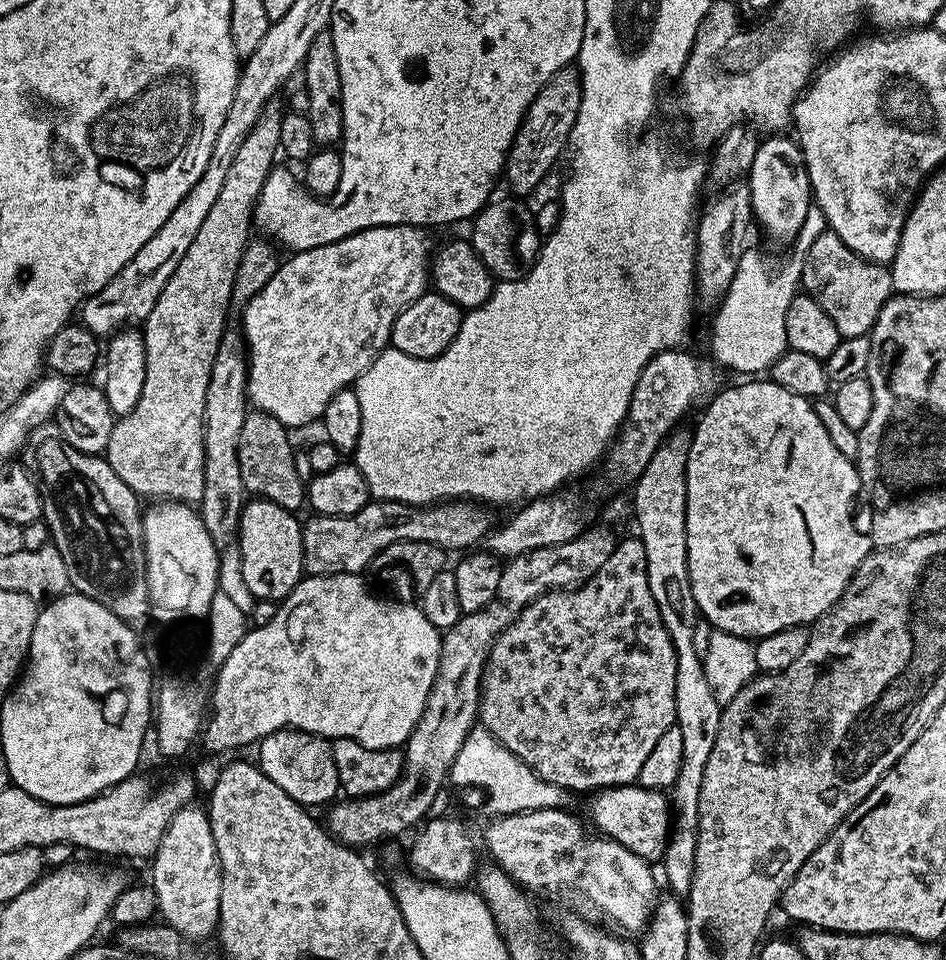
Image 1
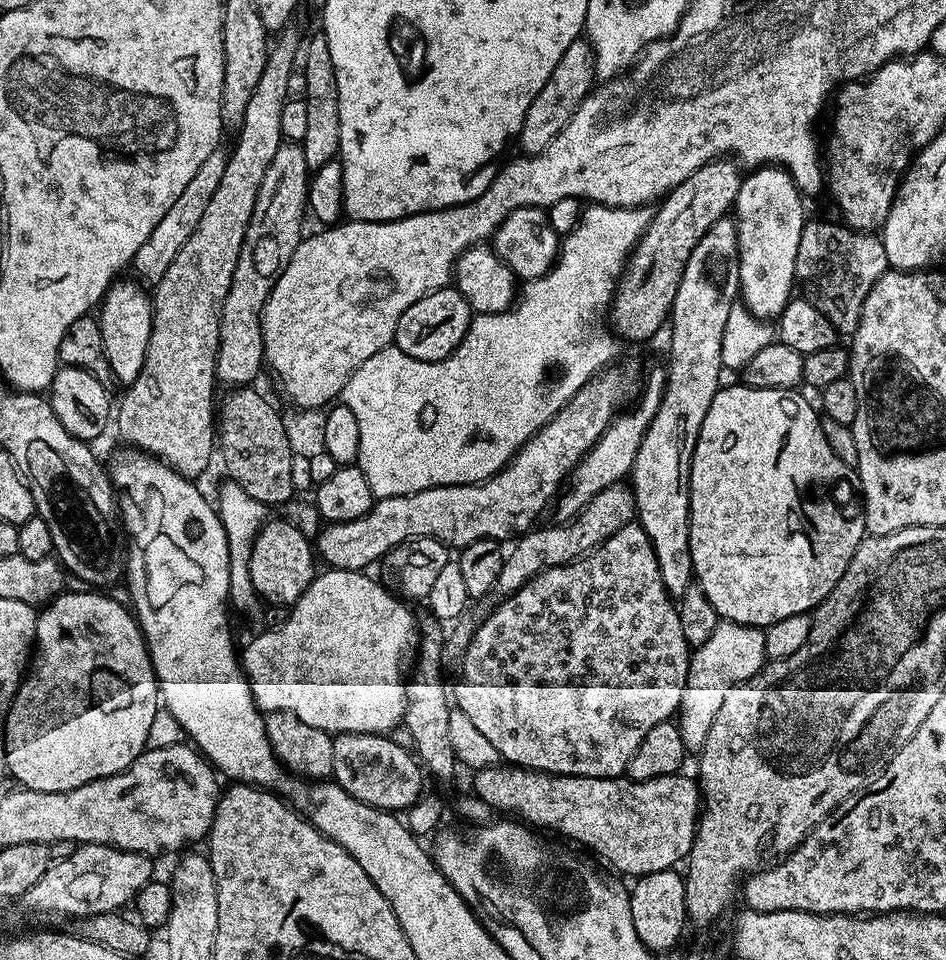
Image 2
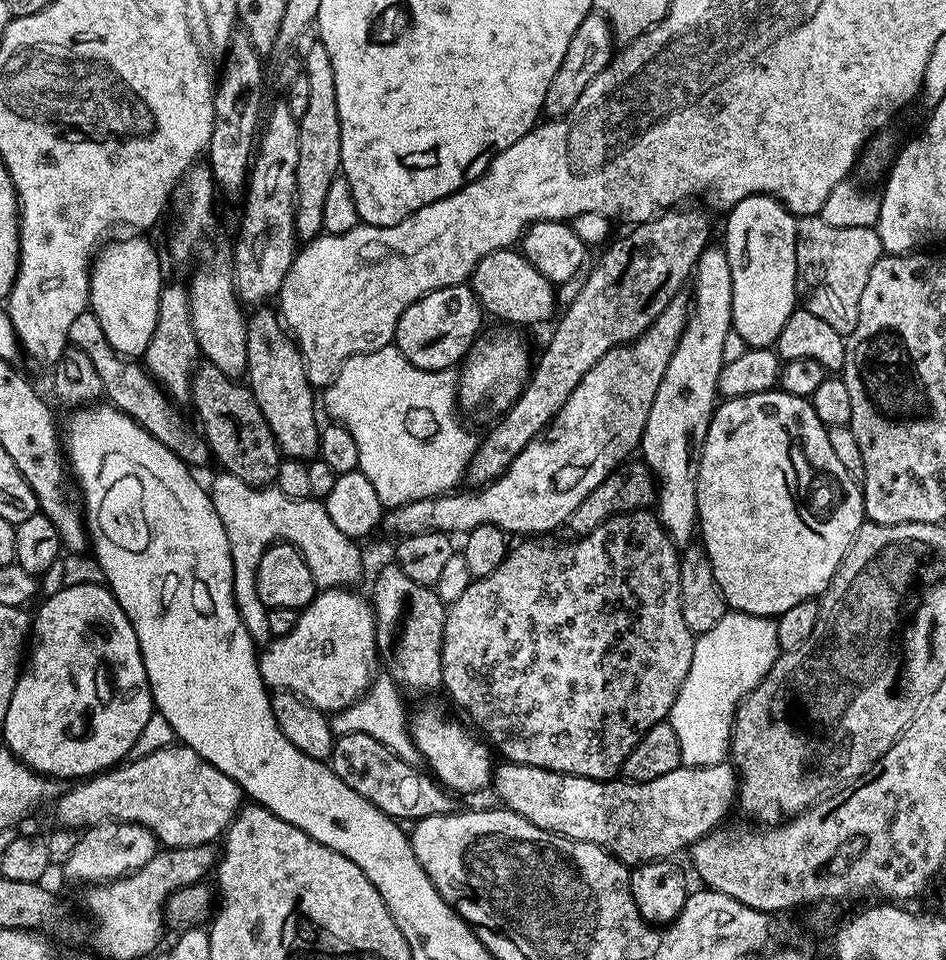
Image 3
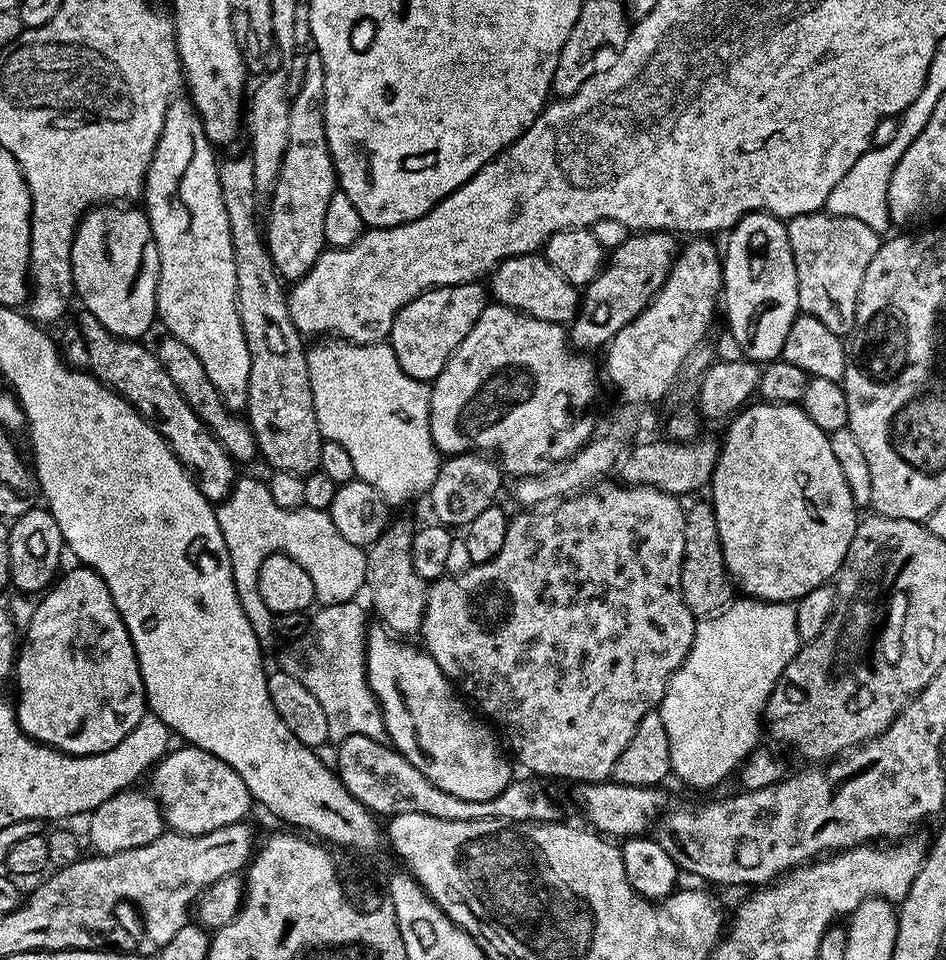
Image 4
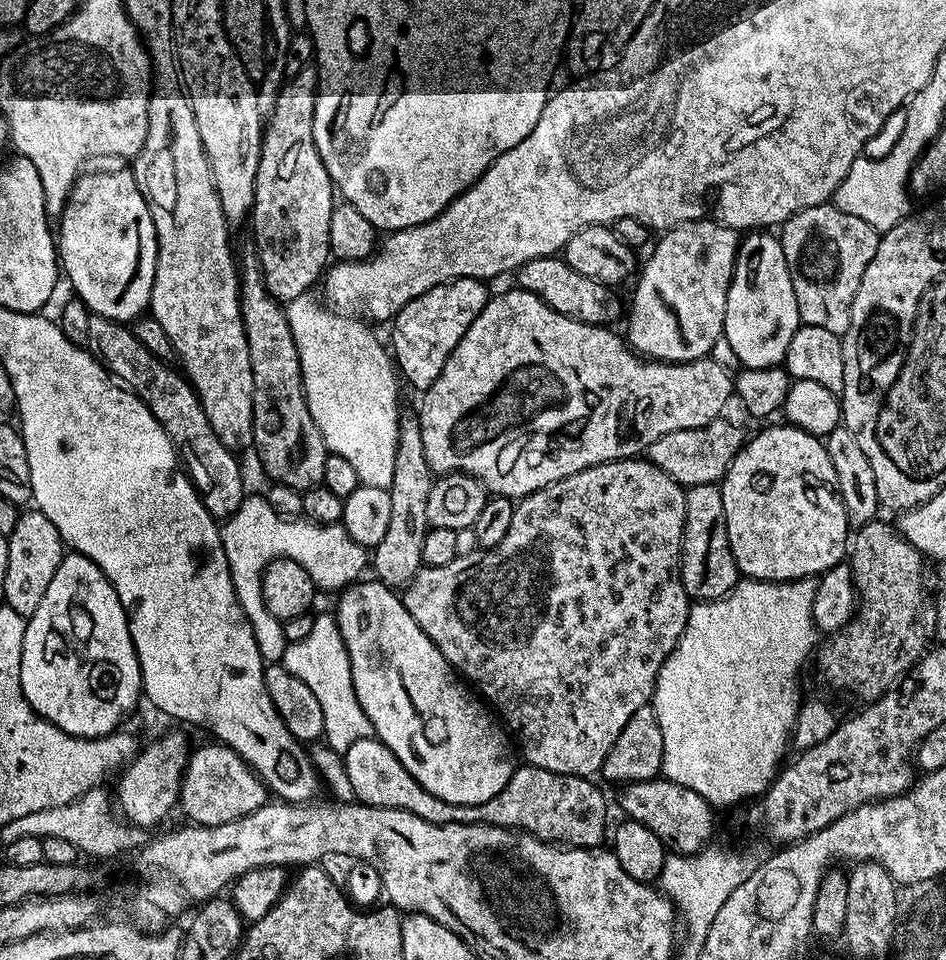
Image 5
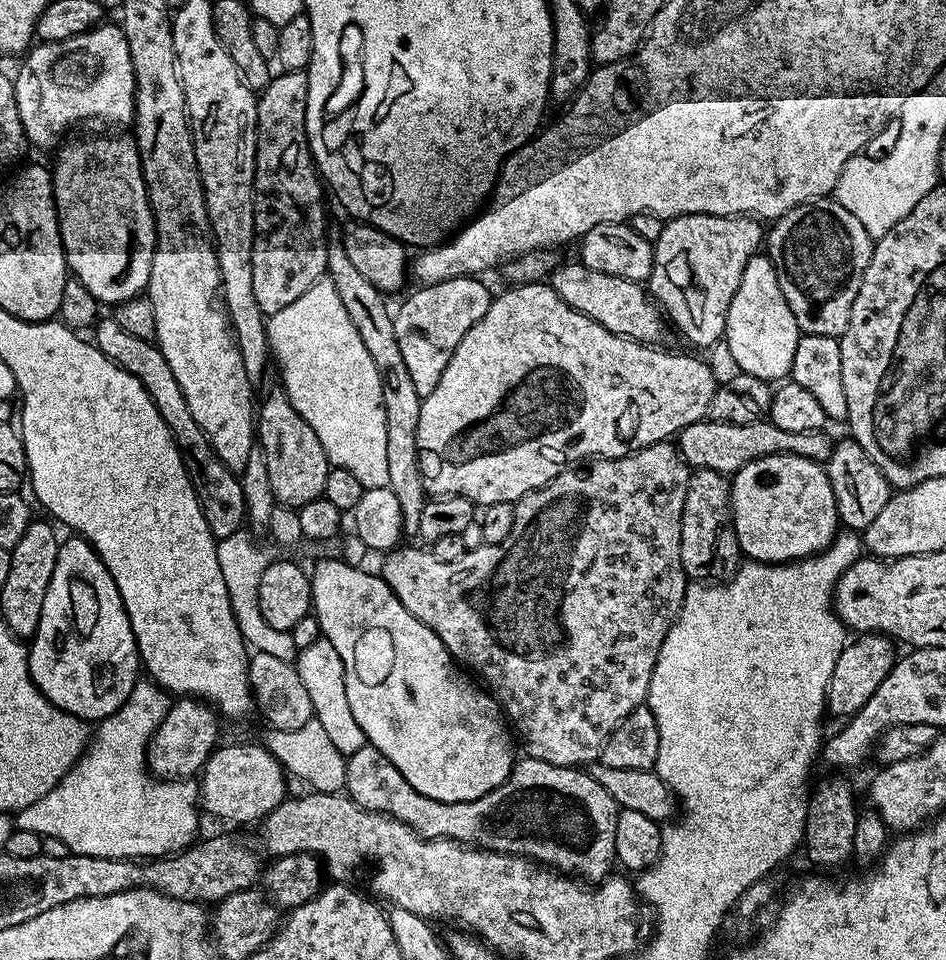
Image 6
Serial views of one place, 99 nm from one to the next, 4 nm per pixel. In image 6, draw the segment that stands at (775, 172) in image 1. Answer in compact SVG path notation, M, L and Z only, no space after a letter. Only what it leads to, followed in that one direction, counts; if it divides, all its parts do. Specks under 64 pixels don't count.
M766 254L752 256L742 274L738 294L732 299L724 327L724 339L728 341L730 354L734 354L741 373L769 382L783 381L792 371L794 350L801 335L798 322L782 294L782 286L778 286L772 259Z

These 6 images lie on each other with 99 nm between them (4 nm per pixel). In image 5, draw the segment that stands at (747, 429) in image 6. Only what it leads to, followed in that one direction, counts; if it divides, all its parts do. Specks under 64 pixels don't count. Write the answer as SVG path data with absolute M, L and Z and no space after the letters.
M721 418L706 426L698 426L690 430L674 430L674 434L662 434L658 442L648 447L646 458L658 470L670 474L674 482L685 489L703 484L715 484L724 479L728 473L730 462L739 454L744 446L746 433L732 420Z

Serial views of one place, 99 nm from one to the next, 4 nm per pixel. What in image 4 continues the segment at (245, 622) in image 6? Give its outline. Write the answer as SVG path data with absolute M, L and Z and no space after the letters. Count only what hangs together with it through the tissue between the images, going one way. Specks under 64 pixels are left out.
M244 476L239 477L232 488L231 494L217 505L216 517L230 554L235 592L242 604L243 613L246 614L246 618L250 619L255 637L259 640L261 651L270 652L270 649L278 642L274 630L275 613L272 613L269 607L266 606L266 602L262 601L261 591L258 590L258 573L263 562L270 554L278 552L294 558L310 574L310 580L314 584L316 600L321 605L336 605L353 600L360 594L358 593L359 590L361 592L365 587L367 551L354 546L352 542L347 542L346 538L343 538L342 534L339 533L332 516L328 512L305 507L292 510L278 506L276 501L273 500L265 481L261 480L260 482L254 478L244 478Z

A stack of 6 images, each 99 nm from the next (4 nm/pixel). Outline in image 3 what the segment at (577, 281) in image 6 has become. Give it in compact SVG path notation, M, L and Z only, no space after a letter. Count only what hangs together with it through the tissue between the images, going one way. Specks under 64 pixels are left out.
M515 247L494 250L494 254L486 254L474 266L470 277L472 293L478 298L481 309L488 312L496 320L504 320L505 325L520 326L516 324L542 324L557 315L556 292L557 289L524 256L523 252Z

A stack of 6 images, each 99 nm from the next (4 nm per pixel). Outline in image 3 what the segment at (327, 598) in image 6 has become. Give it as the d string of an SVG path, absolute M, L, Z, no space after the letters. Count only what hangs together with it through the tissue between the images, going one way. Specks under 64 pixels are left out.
M424 704L416 713L412 712L408 731L412 734L414 746L420 752L421 761L425 765L428 763L427 771L445 789L453 793L480 792L491 785L494 761L492 762L493 753L489 745L483 739L475 740L458 721L451 720L438 705Z

